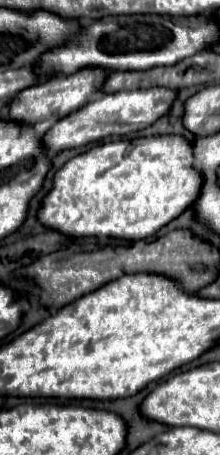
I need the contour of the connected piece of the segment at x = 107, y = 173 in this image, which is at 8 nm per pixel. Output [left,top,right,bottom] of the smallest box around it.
[36,135,202,239]

